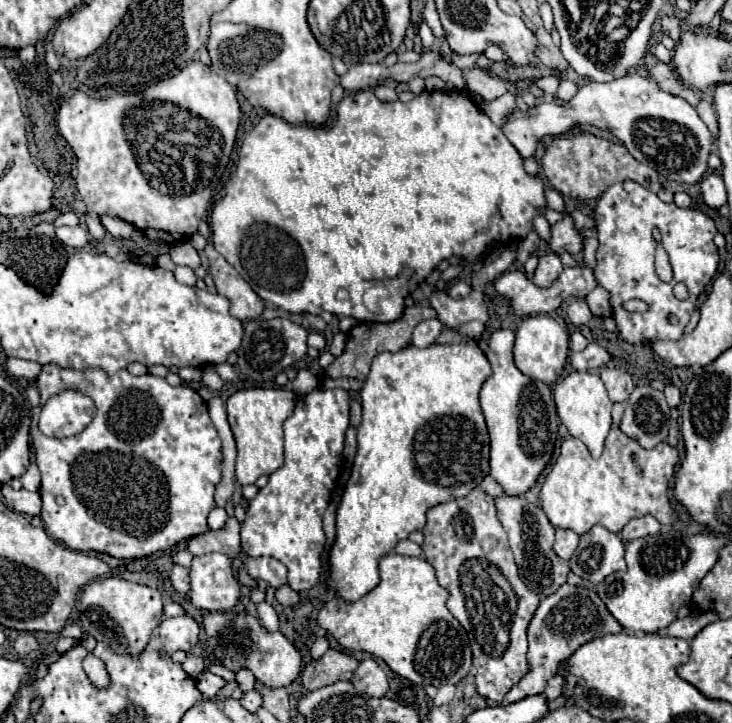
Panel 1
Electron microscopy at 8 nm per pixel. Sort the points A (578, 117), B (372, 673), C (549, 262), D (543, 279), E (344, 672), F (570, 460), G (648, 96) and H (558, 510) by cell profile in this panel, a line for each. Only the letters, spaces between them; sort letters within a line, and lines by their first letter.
A G
B
C D
E
F H

